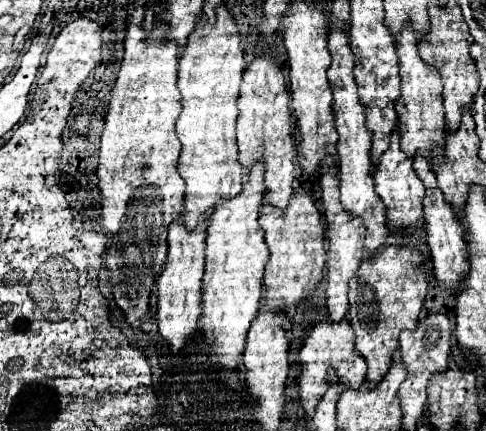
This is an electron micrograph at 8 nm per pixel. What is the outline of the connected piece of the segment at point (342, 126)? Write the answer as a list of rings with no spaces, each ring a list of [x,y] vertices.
[[[339,26],[331,28],[329,32],[329,52],[333,56],[331,68],[327,70],[329,84],[333,88],[333,112],[335,112],[335,128],[339,134],[337,140],[337,154],[339,154],[339,186],[341,186],[341,204],[345,212],[349,212],[353,218],[361,218],[363,226],[367,228],[363,248],[367,256],[373,256],[389,236],[387,224],[385,224],[385,206],[381,198],[377,196],[373,188],[373,176],[371,176],[371,132],[365,128],[365,108],[359,102],[357,94],[357,82],[353,76],[353,50],[347,42],[347,34],[341,32]]]

